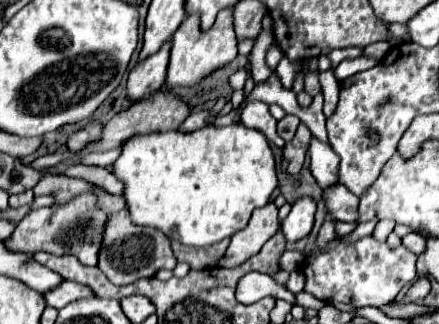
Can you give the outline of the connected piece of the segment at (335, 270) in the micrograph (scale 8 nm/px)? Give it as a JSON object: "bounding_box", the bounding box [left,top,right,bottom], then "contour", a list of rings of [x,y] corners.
{"bounding_box":[301,214,417,308],"contour":[[[327,214],[317,234],[315,246],[311,248],[301,266],[305,274],[303,290],[313,294],[321,302],[349,304],[355,308],[383,306],[393,302],[401,288],[415,278],[417,256],[403,244],[397,248],[389,248],[385,242],[379,242],[373,236],[365,236],[355,244],[341,242],[335,248],[327,248],[327,242],[331,240],[335,240],[335,218]]]}

